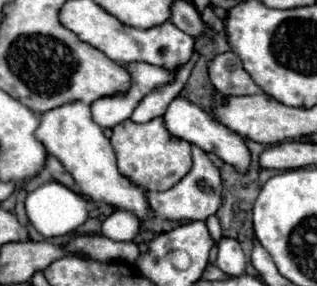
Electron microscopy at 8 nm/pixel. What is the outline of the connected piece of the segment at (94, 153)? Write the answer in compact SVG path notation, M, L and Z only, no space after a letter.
M67 102L67 106L59 106L55 110L43 112L39 128L35 130L35 136L45 146L45 150L65 166L65 170L81 186L81 192L87 198L91 198L93 202L111 204L117 210L129 210L137 214L141 220L151 216L143 188L135 186L119 172L109 138L103 134L103 128L93 122L91 110L87 104Z

